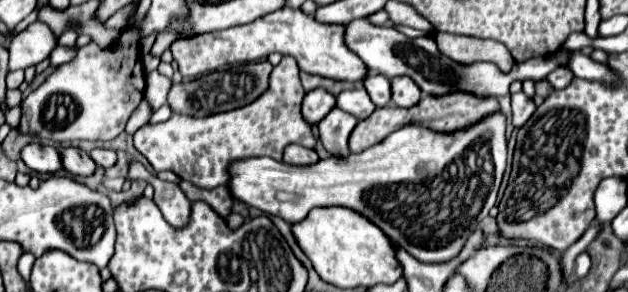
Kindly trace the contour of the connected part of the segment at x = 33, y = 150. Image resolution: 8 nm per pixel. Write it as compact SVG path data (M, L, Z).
M39 143L27 145L21 153L25 165L37 173L57 173L63 169L61 151L55 147L43 147Z

